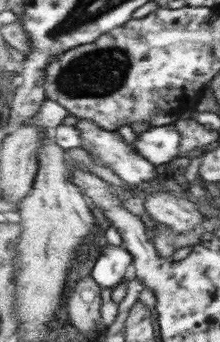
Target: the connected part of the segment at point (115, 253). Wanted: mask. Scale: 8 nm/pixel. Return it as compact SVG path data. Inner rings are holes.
M107 245L94 266L92 277L101 288L115 289L132 272L133 255L122 245Z

